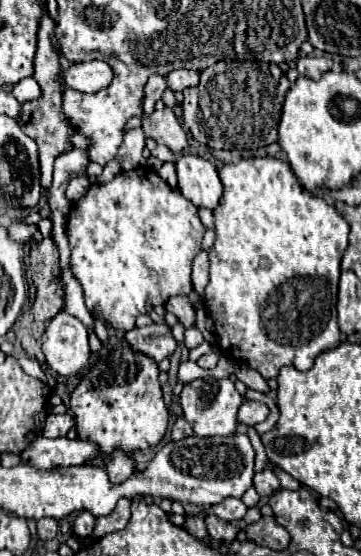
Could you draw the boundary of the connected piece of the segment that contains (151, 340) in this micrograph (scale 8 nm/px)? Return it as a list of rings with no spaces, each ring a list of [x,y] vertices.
[[[149,324],[145,328],[133,328],[125,334],[125,340],[133,350],[145,352],[147,356],[153,356],[153,360],[157,362],[171,356],[177,346],[167,324]]]

